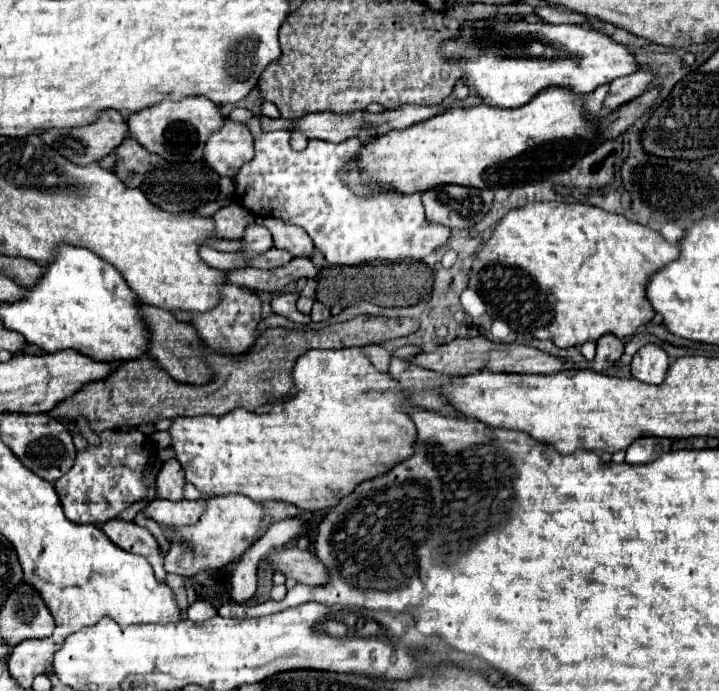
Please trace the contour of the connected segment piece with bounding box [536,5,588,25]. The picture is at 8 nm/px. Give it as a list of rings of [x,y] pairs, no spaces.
[[[536,7],[536,15],[540,15],[546,23],[576,23],[576,25],[584,25],[588,21],[586,15],[580,13],[572,13],[572,11],[560,11],[556,7]]]

